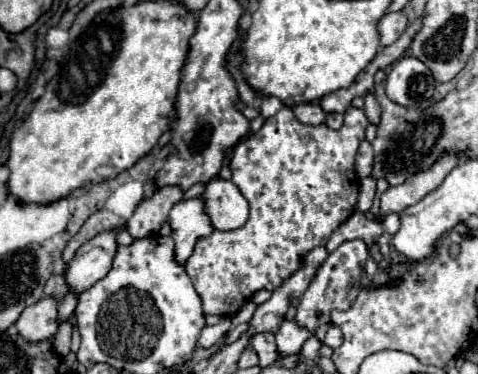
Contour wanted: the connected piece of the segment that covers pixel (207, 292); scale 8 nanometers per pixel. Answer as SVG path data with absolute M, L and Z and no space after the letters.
M283 106L277 114L267 118L259 132L243 138L233 148L231 172L233 182L239 186L249 202L249 220L245 226L229 232L211 232L197 240L195 252L189 258L185 270L193 280L197 294L203 300L205 314L233 316L257 290L277 290L301 262L301 256L319 244L325 244L333 230L341 226L353 212L359 196L359 178L355 172L355 154L365 138L365 126L369 124L361 108L349 106L339 130L331 130L327 124L309 126L301 124L291 108Z

